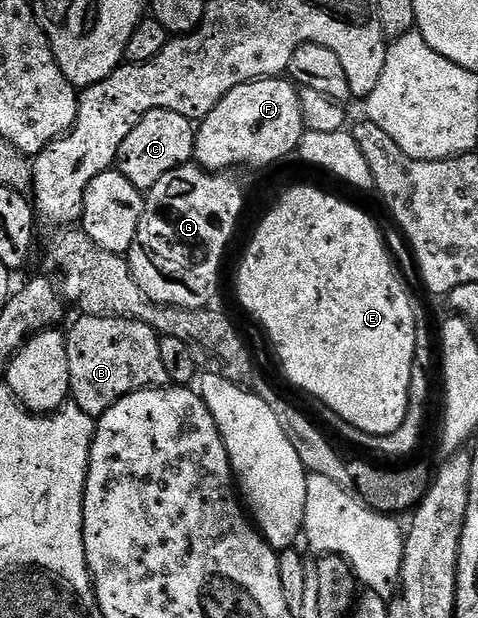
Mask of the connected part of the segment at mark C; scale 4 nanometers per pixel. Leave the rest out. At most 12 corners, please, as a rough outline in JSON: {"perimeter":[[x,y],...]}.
{"perimeter":[[158,109],[130,129],[115,170],[146,193],[193,162],[196,127]]}

